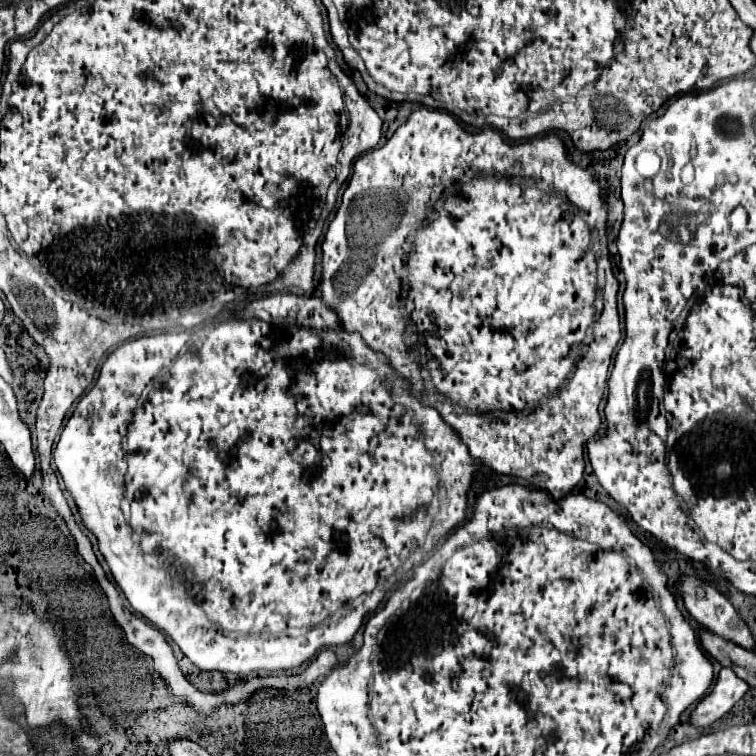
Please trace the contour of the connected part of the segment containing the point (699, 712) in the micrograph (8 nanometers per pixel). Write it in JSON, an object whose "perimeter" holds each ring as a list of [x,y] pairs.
{"perimeter":[[[721,668],[717,682],[713,684],[711,694],[707,694],[691,712],[689,724],[697,728],[707,728],[715,720],[719,720],[723,714],[727,714],[737,700],[743,698],[743,694],[749,690],[749,684],[735,676],[731,668]]]}

